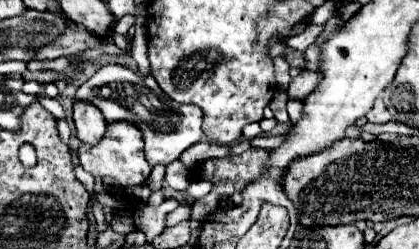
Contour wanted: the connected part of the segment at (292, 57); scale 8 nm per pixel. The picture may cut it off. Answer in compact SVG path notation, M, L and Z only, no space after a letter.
M285 46L285 52L281 56L289 62L291 68L297 68L299 72L305 72L307 70L305 68L305 56L303 56L303 52L299 52L299 50L291 48L291 46Z

